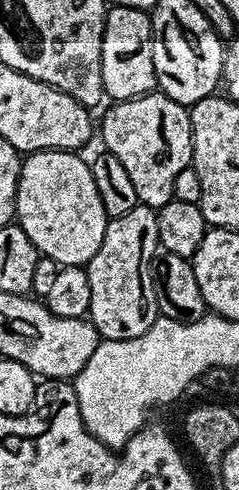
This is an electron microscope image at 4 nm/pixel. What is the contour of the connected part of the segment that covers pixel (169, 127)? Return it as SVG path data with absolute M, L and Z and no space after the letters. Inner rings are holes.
M152 91L144 97L134 97L128 101L117 101L103 117L103 145L106 152L117 157L125 167L130 182L138 197L138 204L148 205L158 211L162 205L169 203L175 196L173 183L177 175L191 165L191 115L188 106L169 99L165 94Z

